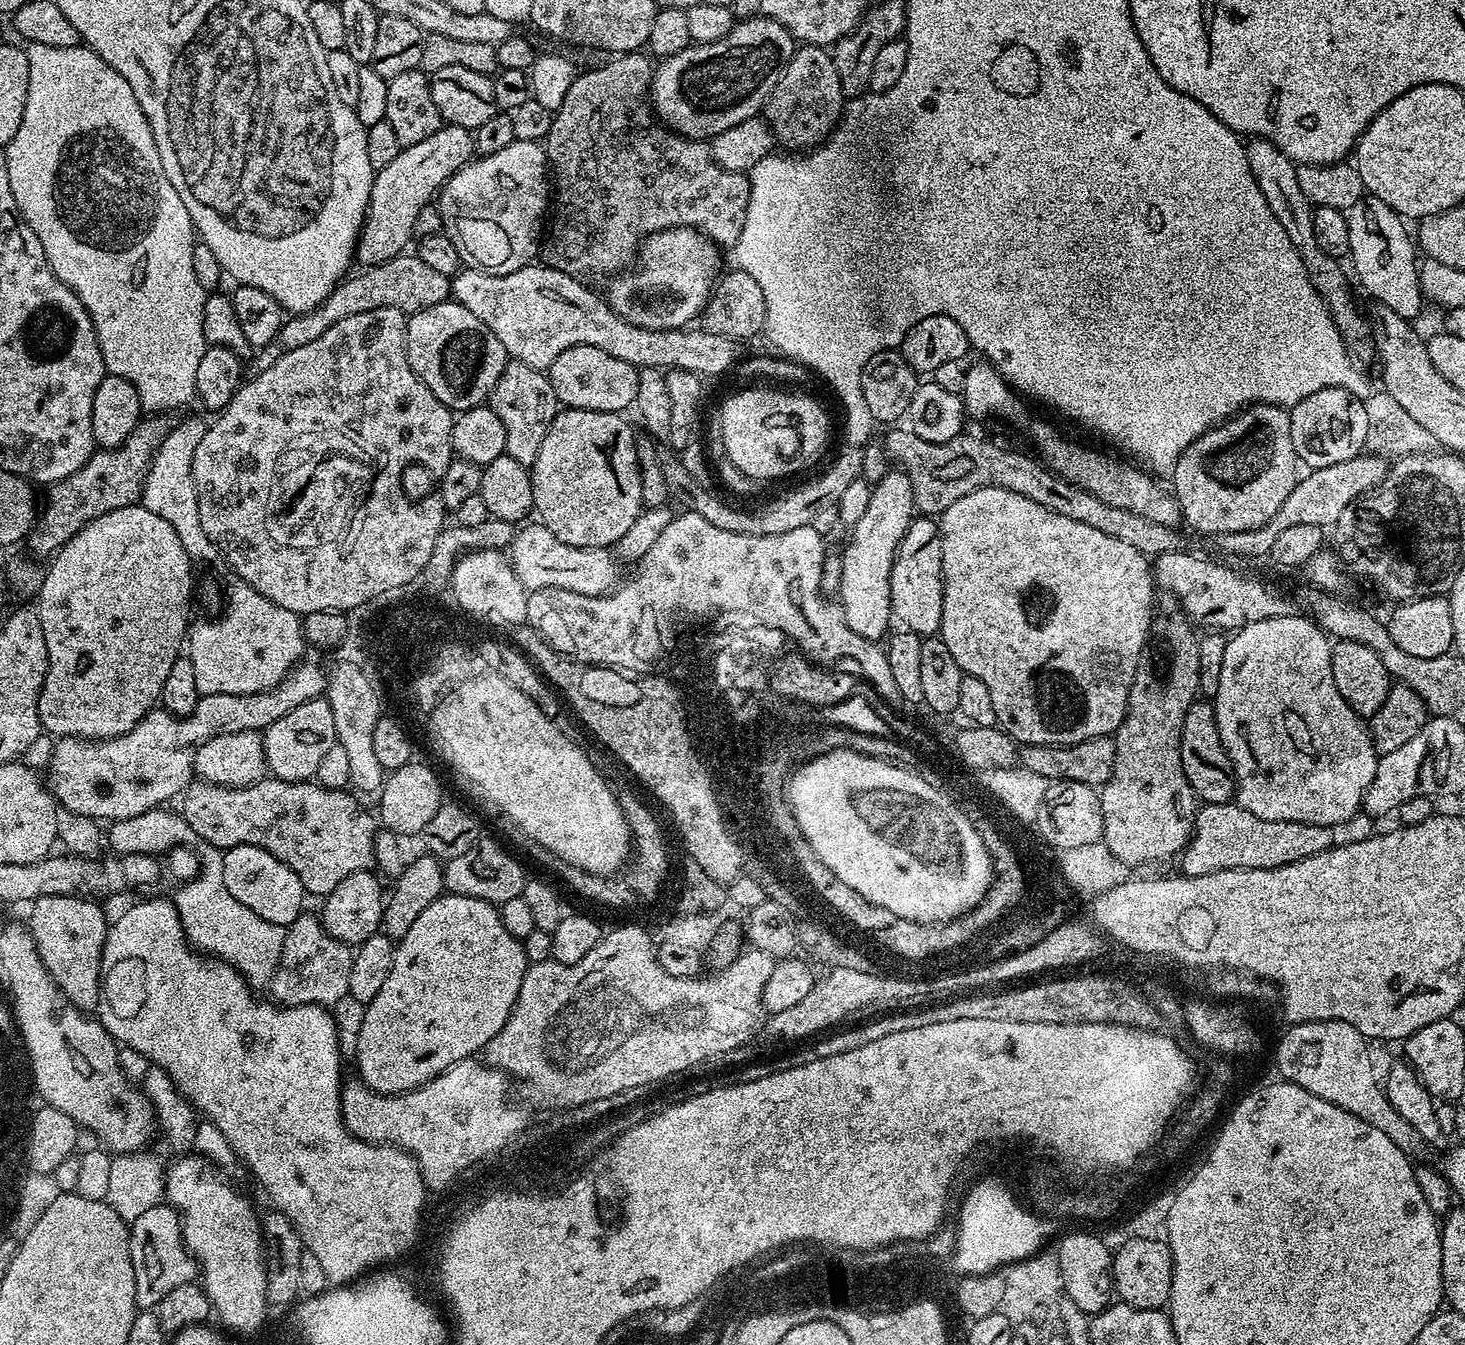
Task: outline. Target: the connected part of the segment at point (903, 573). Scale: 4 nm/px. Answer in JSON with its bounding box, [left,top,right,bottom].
[892,515,944,638]

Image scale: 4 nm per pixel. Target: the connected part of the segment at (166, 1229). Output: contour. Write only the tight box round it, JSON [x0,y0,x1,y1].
[128,1202,198,1310]

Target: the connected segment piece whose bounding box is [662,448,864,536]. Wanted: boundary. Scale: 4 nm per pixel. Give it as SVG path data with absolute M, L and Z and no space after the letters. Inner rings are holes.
M858 448L846 450L848 451L842 453L819 478L788 491L758 509L757 512L736 508L720 497L714 496L713 491L698 486L677 457L672 464L662 462L662 466L669 495L688 502L687 509L706 518L711 525L718 526L722 530L729 530L730 533L746 533L748 536L778 536L789 533L790 530L811 527L813 520L822 510L826 510L829 506L838 506L851 483L863 477L863 451Z

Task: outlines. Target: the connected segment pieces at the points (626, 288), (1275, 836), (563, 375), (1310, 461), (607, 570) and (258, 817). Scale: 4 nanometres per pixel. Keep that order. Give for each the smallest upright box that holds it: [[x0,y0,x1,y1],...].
[[610,228,717,330],[1181,803,1333,876],[546,346,640,414],[1288,388,1367,469],[506,522,617,596],[182,778,378,898]]

